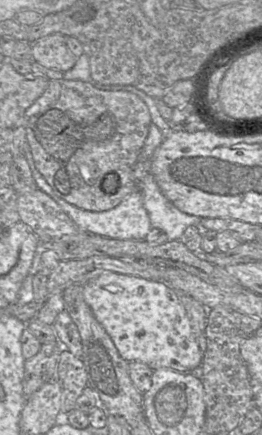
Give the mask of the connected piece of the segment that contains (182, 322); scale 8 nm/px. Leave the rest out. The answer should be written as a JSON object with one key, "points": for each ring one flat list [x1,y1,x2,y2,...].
{"points":[[104,273,83,285,85,302,128,362,142,362,153,370,165,368,197,374,203,359,195,333,178,292,161,281]]}

